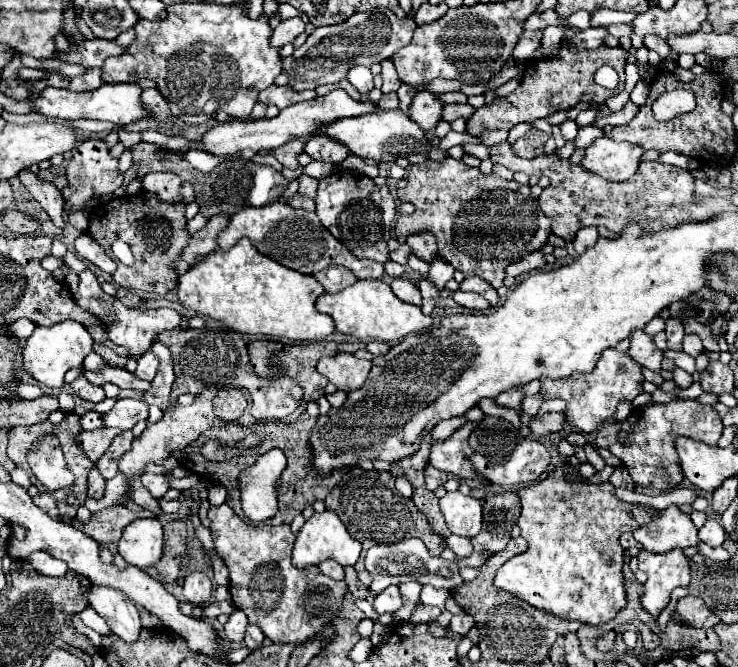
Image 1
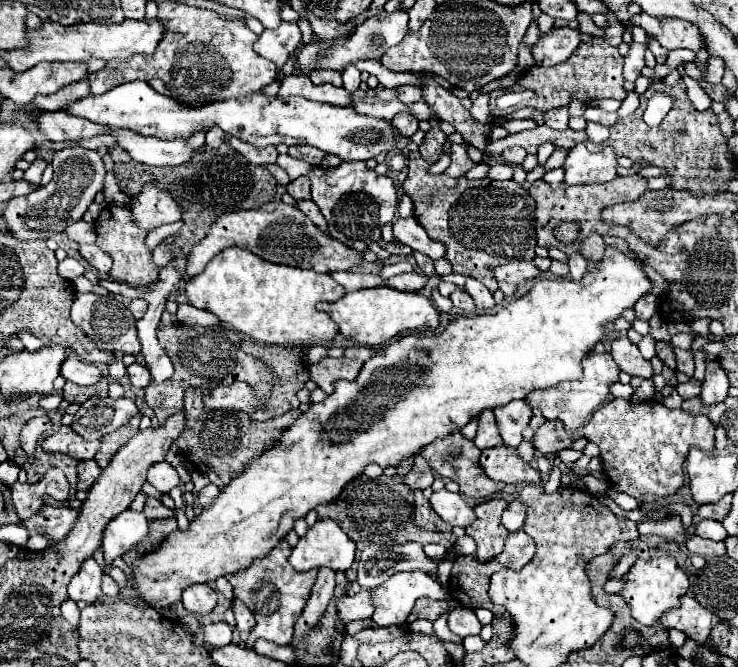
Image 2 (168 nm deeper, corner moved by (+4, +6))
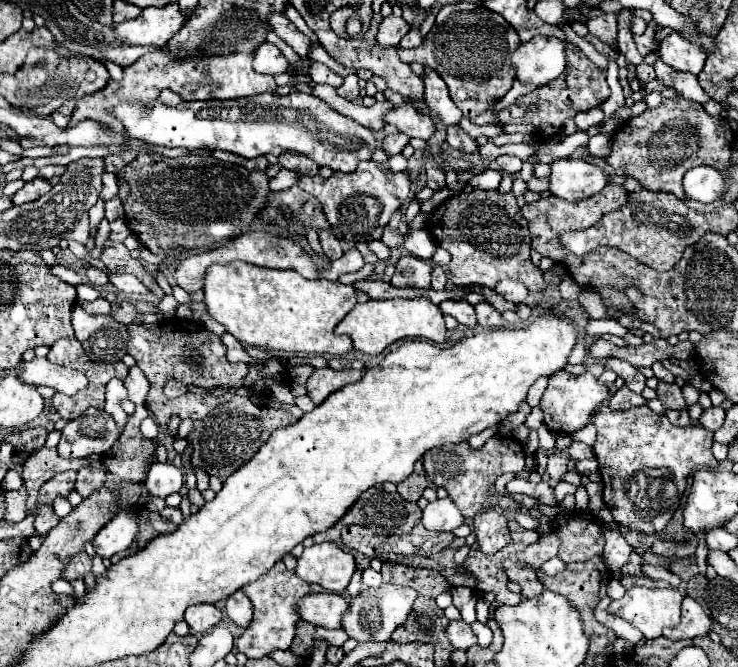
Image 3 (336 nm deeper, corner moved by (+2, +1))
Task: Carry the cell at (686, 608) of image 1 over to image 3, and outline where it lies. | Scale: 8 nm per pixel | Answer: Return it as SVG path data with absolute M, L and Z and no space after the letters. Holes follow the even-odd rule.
M686 596L682 602L682 622L674 628L666 628L664 636L670 640L682 640L682 638L696 638L706 636L712 630L712 618L702 610L702 606Z

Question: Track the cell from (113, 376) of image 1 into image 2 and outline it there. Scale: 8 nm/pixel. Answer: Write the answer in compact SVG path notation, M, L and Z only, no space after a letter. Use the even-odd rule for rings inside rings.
M68 357L60 365L60 375L74 385L94 385L102 379L102 369L92 363L84 363L78 357Z

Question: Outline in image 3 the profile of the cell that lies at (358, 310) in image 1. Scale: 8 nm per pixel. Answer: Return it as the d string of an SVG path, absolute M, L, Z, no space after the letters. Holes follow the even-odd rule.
M370 298L364 304L356 304L334 328L336 334L348 334L356 350L364 354L380 354L386 346L396 340L422 336L430 342L444 342L446 326L440 308L428 298L392 298L392 300L374 300Z

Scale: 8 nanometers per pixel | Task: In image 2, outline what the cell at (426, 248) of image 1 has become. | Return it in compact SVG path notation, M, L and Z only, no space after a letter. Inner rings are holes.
M414 253L414 259L416 259L416 263L424 275L434 275L434 261L430 257L426 257L422 253Z

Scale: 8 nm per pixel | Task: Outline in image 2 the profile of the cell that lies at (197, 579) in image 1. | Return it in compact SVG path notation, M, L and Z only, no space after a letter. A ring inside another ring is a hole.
M198 583L184 589L182 605L186 611L194 615L208 615L216 607L216 603L218 603L216 591L212 591L212 587L206 583Z

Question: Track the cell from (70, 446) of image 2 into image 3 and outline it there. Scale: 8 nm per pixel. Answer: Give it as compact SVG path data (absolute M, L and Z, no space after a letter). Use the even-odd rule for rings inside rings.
M40 448L34 454L28 456L28 460L24 462L24 472L22 472L22 480L24 486L28 488L28 514L34 512L34 502L38 496L40 486L50 480L54 474L58 472L66 472L66 470L80 470L82 466L88 466L86 458L72 458L66 460L58 454L58 448Z

